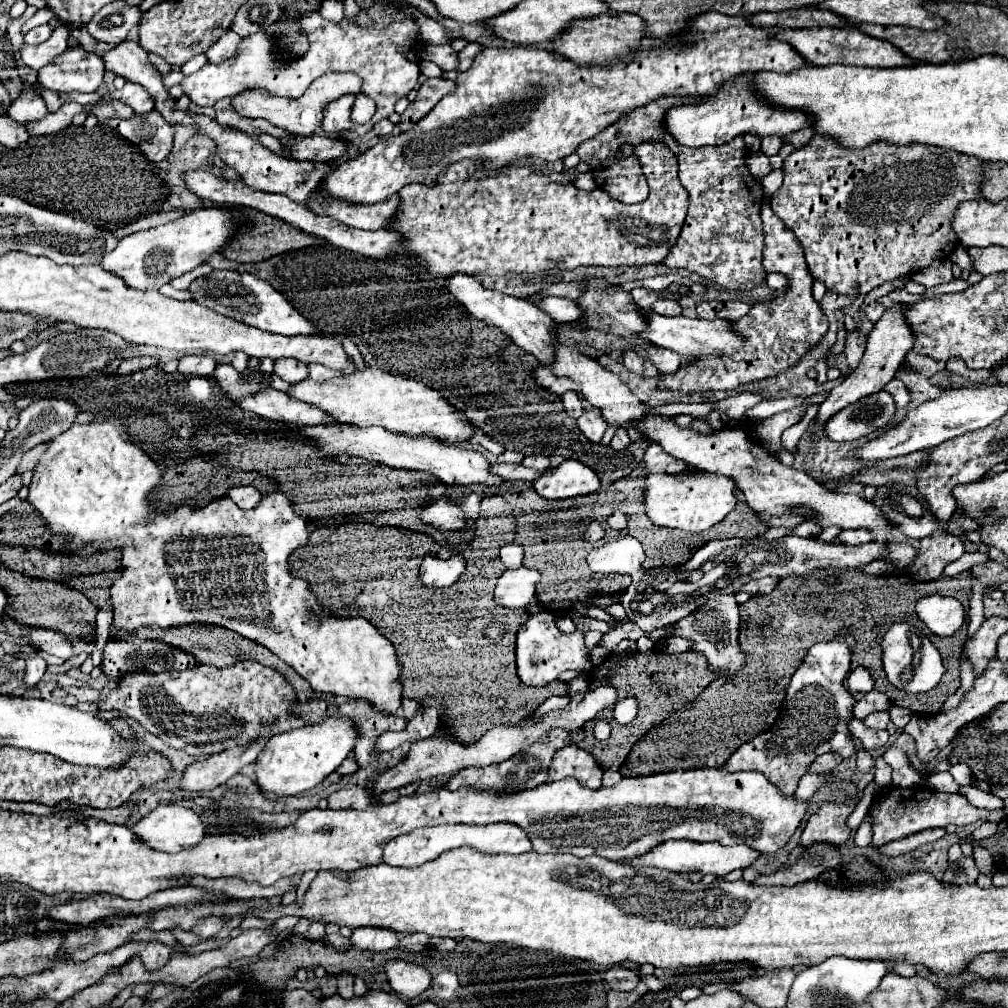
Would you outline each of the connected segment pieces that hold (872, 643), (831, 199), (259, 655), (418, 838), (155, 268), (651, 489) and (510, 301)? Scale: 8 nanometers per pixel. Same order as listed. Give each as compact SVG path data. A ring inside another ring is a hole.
M844 569L838 585L824 585L820 573L810 573L808 577L786 577L780 579L776 589L770 595L754 595L748 599L746 607L752 607L752 625L762 625L762 631L748 629L740 633L740 649L748 653L748 661L740 673L734 673L732 679L718 677L712 681L702 695L698 695L684 709L670 715L660 725L652 727L628 753L626 761L620 767L624 777L666 773L674 769L698 769L698 767L722 767L728 757L742 745L748 743L756 733L770 729L782 709L784 693L792 673L800 667L812 641L828 641L838 637L842 631L848 631L854 637L850 671L859 666L872 671L876 681L874 689L888 693L894 705L906 707L916 715L936 715L942 711L944 701L960 689L960 651L968 633L968 609L970 609L970 577L968 573L936 579L936 581L916 581L910 573L896 575L866 575L860 569ZM938 593L960 597L960 603L966 609L964 625L952 637L938 637L930 633L930 641L940 645L942 663L946 673L942 681L928 693L908 695L896 687L888 687L882 671L882 655L876 655L876 641L882 639L884 631L892 625L892 613L916 613L914 605L920 597Z
M814 135L810 139L810 143L806 147L794 149L788 157L784 157L784 183L782 187L772 195L770 199L770 207L772 211L782 219L782 223L794 231L796 239L802 243L804 247L804 255L806 255L806 263L808 269L812 273L812 277L818 277L820 281L826 283L828 289L832 289L834 293L840 295L866 295L872 289L876 289L878 285L892 281L896 277L902 275L912 275L920 269L926 269L932 261L936 259L948 259L950 253L956 249L956 233L950 227L950 219L952 213L956 211L956 207L966 201L966 199L980 199L982 191L980 191L980 181L982 181L982 167L984 161L976 159L976 157L968 157L950 149L938 149L938 147L930 147L930 145L908 145L908 147L898 147L898 145L888 145L888 143L874 143L870 147L866 147L864 151L856 151L856 149L844 149L840 147L836 141L822 137L822 135Z
M188 623L188 625L176 625L176 627L168 627L168 629L160 629L158 625L148 625L144 629L138 629L136 631L136 637L132 639L138 639L138 641L146 641L146 639L156 639L156 641L162 641L166 645L172 645L172 647L178 647L190 655L196 657L198 663L204 663L204 665L212 665L212 667L228 667L228 665L234 665L238 661L244 661L244 659L250 659L250 661L258 661L262 665L268 665L268 667L274 667L278 669L284 679L296 689L296 695L298 695L298 701L310 701L310 699L327 699L329 695L318 693L312 689L308 681L304 681L290 665L284 665L284 661L280 661L272 651L264 649L262 645L230 631L230 629L224 629L224 627L216 627L216 625L206 625L206 623Z
M490 823L490 825L438 825L438 827L422 827L414 829L412 833L404 833L400 837L394 837L386 843L384 847L384 863L392 867L420 867L426 861L436 859L440 853L456 849L456 847L474 847L482 853L510 853L510 855L520 855L532 851L532 843L526 837L526 833L512 825L512 823Z
M196 209L166 225L120 239L118 247L100 259L100 267L122 277L122 281L132 289L160 289L164 283L170 283L172 279L206 263L212 253L218 253L230 241L244 221L246 215L238 209Z
M656 443L648 447L644 455L644 463L648 467L648 475L644 479L646 481L646 497L644 497L646 515L658 527L702 533L702 531L708 531L712 525L720 523L736 505L736 495L734 495L736 481L732 477L712 475L712 473L694 473L690 465L670 457Z
M454 275L452 279L448 279L446 287L450 289L450 293L480 321L492 323L496 327L502 329L502 333L506 333L518 347L522 347L526 353L532 353L540 363L550 363L554 359L554 347L552 341L556 339L550 333L550 327L554 325L552 317L544 311L540 311L536 305L524 301L524 299L516 299L510 295L504 295L500 291L490 291L484 289L480 285L480 281L476 277L470 275Z

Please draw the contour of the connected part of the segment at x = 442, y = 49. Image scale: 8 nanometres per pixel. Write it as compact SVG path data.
M448 43L446 45L424 45L422 59L436 63L442 71L452 71L456 69L456 63L458 63L456 51Z

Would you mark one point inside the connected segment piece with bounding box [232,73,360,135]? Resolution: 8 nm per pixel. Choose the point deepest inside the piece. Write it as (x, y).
(303, 115)

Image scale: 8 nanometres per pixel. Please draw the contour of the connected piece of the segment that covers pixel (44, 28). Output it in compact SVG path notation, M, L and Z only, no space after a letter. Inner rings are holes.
M40 25L40 27L34 27L32 31L28 31L28 33L24 35L24 41L26 41L28 45L40 45L40 43L48 41L50 35L52 35L52 27L50 27L50 25Z

